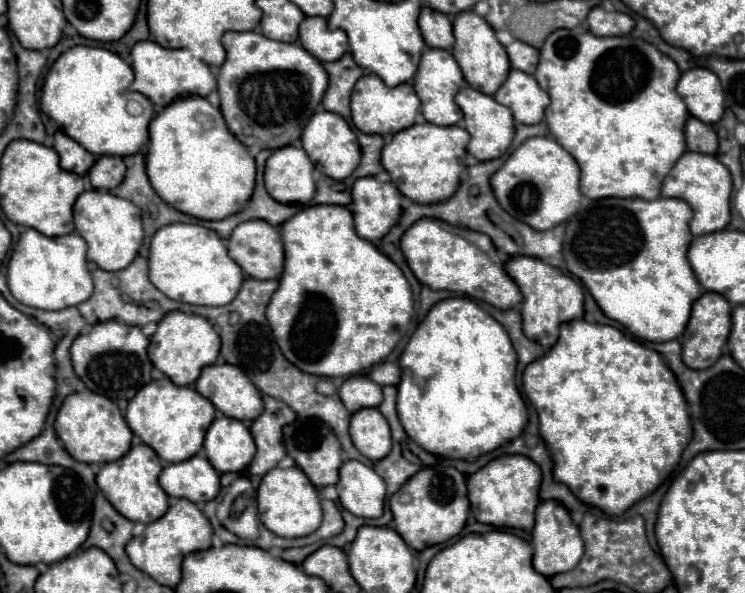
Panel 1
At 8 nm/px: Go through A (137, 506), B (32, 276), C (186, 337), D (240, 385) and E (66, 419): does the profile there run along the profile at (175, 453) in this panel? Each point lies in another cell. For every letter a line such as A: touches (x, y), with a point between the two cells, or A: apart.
A: touches (153, 450)
B: apart
C: touches (176, 383)
D: touches (205, 397)
E: touches (129, 426)

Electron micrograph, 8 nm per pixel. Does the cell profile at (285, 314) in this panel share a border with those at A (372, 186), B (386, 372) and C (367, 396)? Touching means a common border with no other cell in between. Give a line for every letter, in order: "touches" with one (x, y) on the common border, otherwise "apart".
A: touches (354, 227)
B: touches (375, 364)
C: touches (356, 374)

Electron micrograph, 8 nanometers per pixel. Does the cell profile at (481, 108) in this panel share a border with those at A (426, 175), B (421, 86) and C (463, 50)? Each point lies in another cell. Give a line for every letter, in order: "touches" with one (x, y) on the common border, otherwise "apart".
A: touches (469, 139)
B: touches (458, 105)
C: touches (479, 90)

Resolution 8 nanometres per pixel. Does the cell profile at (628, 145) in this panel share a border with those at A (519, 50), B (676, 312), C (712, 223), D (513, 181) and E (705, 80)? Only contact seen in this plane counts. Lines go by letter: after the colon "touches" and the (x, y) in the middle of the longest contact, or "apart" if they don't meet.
A: touches (537, 62)
B: touches (625, 197)
C: touches (669, 171)
D: touches (573, 159)
E: touches (681, 96)

